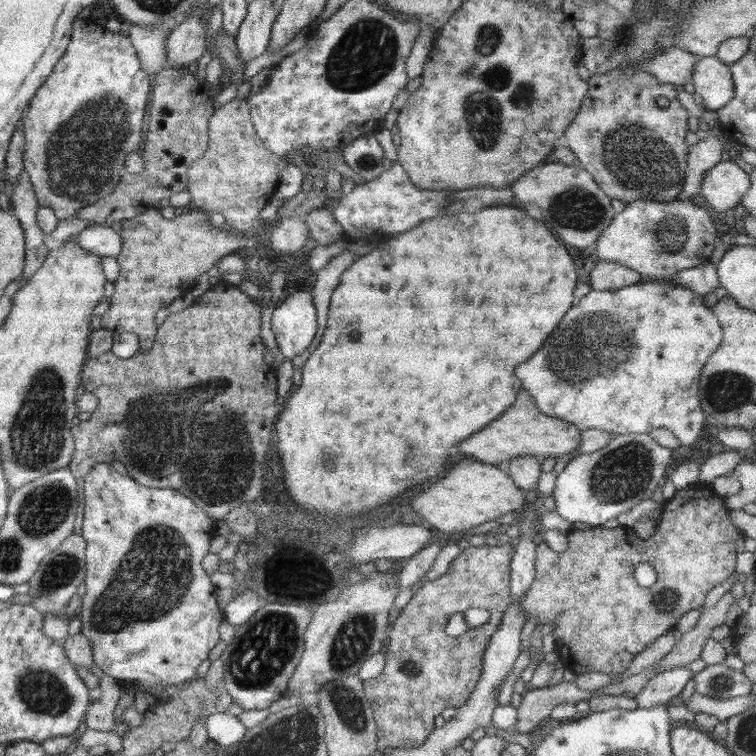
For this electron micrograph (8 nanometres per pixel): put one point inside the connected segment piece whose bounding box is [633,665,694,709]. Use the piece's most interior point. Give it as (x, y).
(664, 688)

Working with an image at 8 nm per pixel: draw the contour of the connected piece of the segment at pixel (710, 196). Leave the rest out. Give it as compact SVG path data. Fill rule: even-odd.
M726 157L704 174L700 194L718 212L734 210L750 183L749 175Z

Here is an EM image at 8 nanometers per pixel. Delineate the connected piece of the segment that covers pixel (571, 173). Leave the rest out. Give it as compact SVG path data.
M578 161L571 166L560 163L536 166L513 181L511 190L513 196L518 196L518 202L538 204L544 214L544 224L552 228L562 242L576 248L588 246L592 249L615 215L610 204L611 198L600 189L592 174L579 165Z

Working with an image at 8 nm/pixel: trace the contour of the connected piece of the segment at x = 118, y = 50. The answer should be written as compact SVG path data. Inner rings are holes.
M89 19L74 20L71 40L67 46L64 56L54 65L50 76L44 81L44 84L38 88L38 91L31 98L22 114L24 120L24 135L26 142L23 153L23 168L30 177L34 185L34 194L36 195L40 206L52 208L59 219L73 218L81 208L94 204L104 196L110 194L122 179L122 175L127 175L124 160L130 152L137 152L143 144L143 133L147 119L148 103L151 97L152 76L146 74L140 66L138 54L131 43L129 36L124 36L122 32L113 32L104 25L100 25Z

